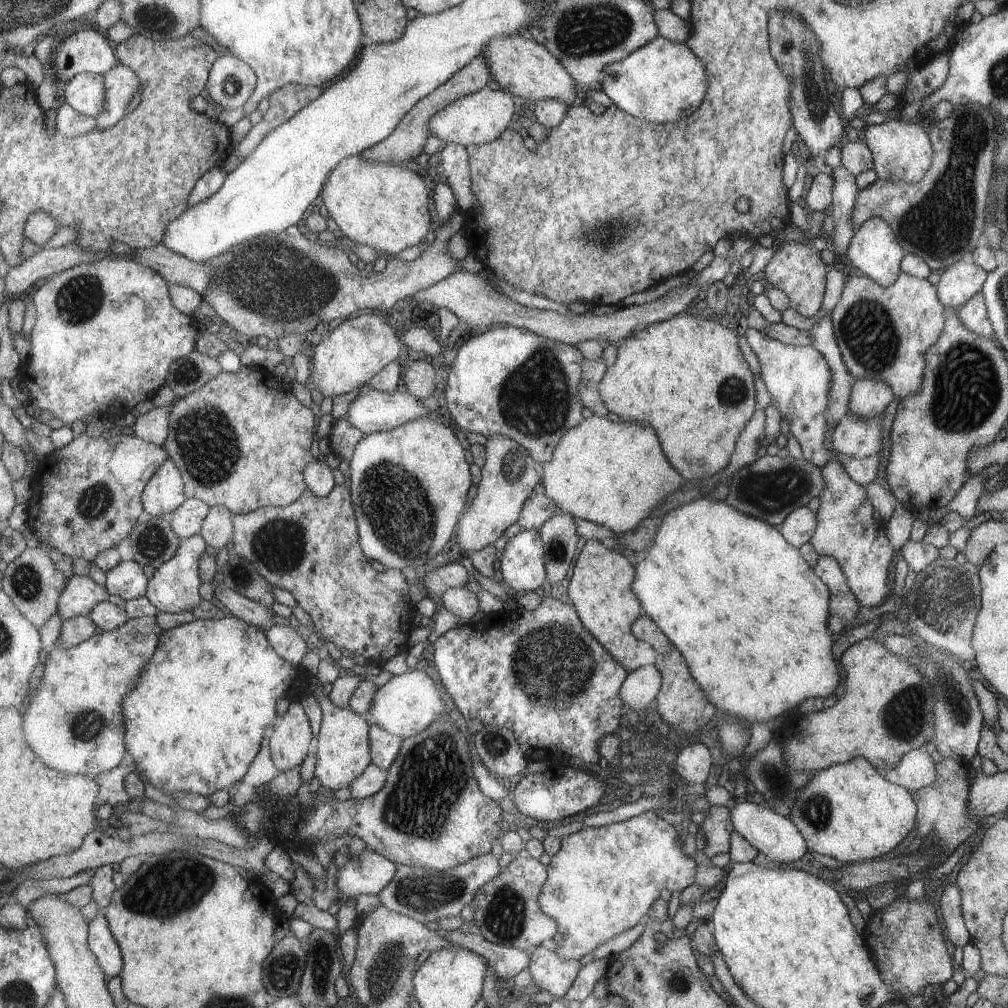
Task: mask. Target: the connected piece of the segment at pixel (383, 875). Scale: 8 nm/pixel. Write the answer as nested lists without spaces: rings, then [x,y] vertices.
[[[365,848],[336,871],[335,886],[349,900],[359,894],[376,895],[396,874],[396,864]]]

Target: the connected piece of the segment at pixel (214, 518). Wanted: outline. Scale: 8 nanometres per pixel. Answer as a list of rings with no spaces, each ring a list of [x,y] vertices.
[[[222,504],[211,506],[201,523],[200,535],[205,544],[217,551],[228,546],[232,537],[232,514]]]

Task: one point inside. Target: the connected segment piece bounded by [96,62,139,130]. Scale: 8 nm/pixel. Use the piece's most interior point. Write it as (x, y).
(120, 83)

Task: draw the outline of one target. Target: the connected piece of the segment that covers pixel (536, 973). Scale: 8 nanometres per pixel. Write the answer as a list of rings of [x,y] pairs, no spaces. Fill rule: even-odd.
[[[537,947],[529,954],[527,967],[532,978],[532,988],[547,990],[555,997],[561,997],[569,990],[577,972],[578,960],[563,960],[557,953]]]

